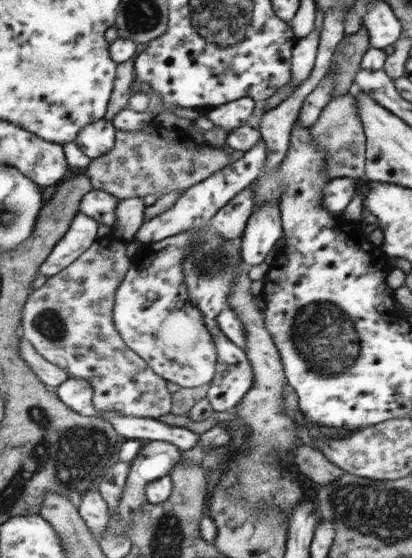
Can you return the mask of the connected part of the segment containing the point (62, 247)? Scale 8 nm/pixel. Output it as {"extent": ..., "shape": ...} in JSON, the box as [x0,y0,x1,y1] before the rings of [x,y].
{"extent":[39,212,100,278],"shape":[[[83,212],[73,218],[65,235],[57,242],[47,260],[41,264],[39,275],[47,278],[63,271],[77,260],[97,240],[100,224]]]}

